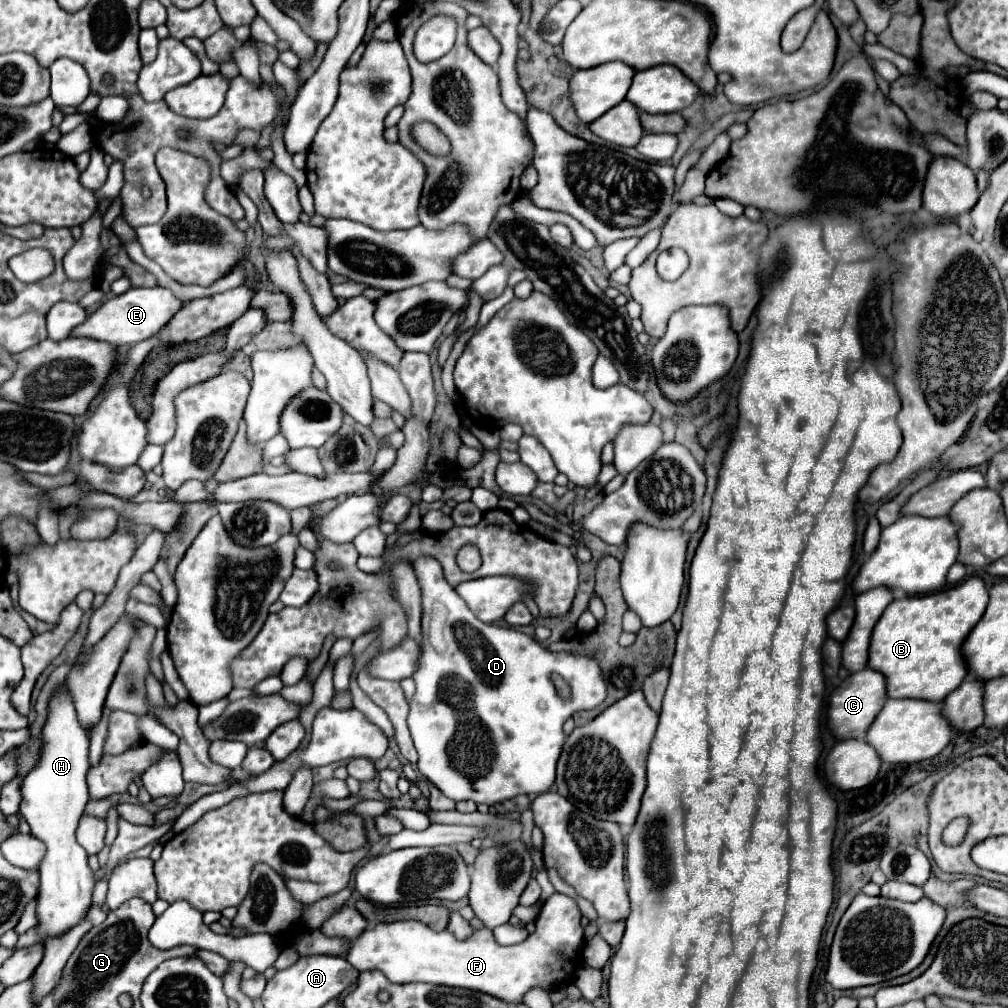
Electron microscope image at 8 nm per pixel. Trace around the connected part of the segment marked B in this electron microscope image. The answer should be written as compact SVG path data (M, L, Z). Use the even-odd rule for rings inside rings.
M970 577L930 595L894 599L878 619L868 649L868 667L886 677L888 697L940 703L952 693L968 677L960 645L980 621L986 603L988 593L980 577Z

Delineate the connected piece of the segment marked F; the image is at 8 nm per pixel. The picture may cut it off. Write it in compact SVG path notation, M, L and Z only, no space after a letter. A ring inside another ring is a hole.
M552 893L542 905L534 933L522 943L502 947L494 941L490 929L478 929L468 939L458 939L448 931L432 931L418 921L400 921L378 923L372 929L366 929L362 937L352 941L352 949L346 959L358 971L382 971L394 983L422 981L476 989L510 1003L520 1003L528 989L540 985L550 991L552 1003L558 1003L566 999L566 995L558 993L554 987L572 975L576 969L576 955L580 955L584 945L584 929L580 919L582 915L574 899Z

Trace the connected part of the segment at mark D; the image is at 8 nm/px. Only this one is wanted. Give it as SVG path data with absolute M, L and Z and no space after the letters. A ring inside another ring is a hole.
M422 555L418 559L412 561L420 591L422 591L422 655L420 655L420 663L418 669L414 671L412 679L416 683L416 693L410 701L410 715L408 715L408 725L410 725L410 733L414 739L414 747L420 755L418 759L418 771L420 775L424 775L428 781L432 781L446 797L454 799L454 801L462 801L462 799L472 799L474 803L486 803L486 805L494 805L500 803L504 799L512 799L516 795L530 795L530 793L544 793L552 787L554 779L556 779L556 761L562 753L562 745L564 745L564 733L562 733L562 725L568 717L572 717L578 711L586 711L586 709L594 709L598 707L604 699L606 699L606 681L602 677L602 667L598 663L598 659L588 657L588 655L578 655L578 653L570 653L570 651L560 651L560 653L550 653L546 651L542 645L538 645L538 641L534 641L532 637L514 631L510 627L498 627L494 623L480 623L480 619L474 617L474 613L464 605L464 601L456 595L456 591L452 589L452 585L448 585L448 581L444 581L444 573L440 563L434 557ZM558 673L568 685L570 685L570 697L560 697L556 687L550 681L550 675ZM510 691L520 691L520 703L516 707L516 717L514 717L514 725L516 725L516 757L510 757Z

